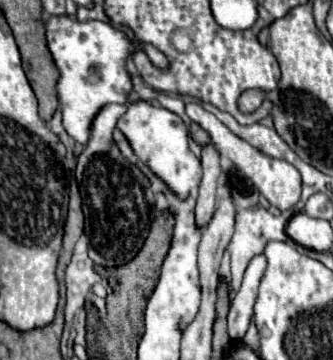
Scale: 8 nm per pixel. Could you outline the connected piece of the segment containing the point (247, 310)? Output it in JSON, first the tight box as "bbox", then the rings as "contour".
{"bbox":[228,255,266,343],"contour":[[[258,255],[254,257],[244,273],[242,287],[236,293],[236,297],[230,303],[230,313],[228,313],[228,335],[232,343],[240,343],[250,327],[250,321],[254,317],[254,303],[256,303],[256,293],[258,293],[258,283],[262,279],[262,273],[266,269],[266,257]]]}

